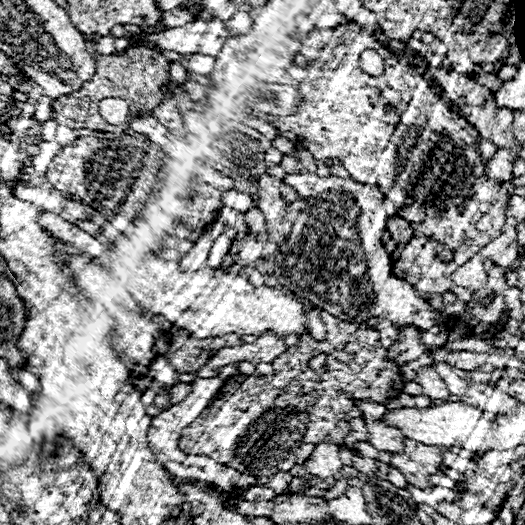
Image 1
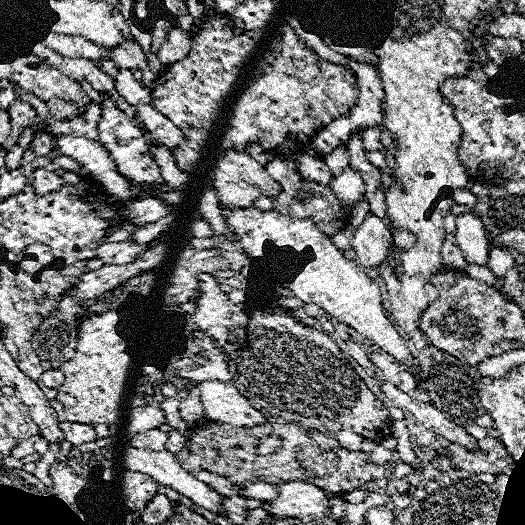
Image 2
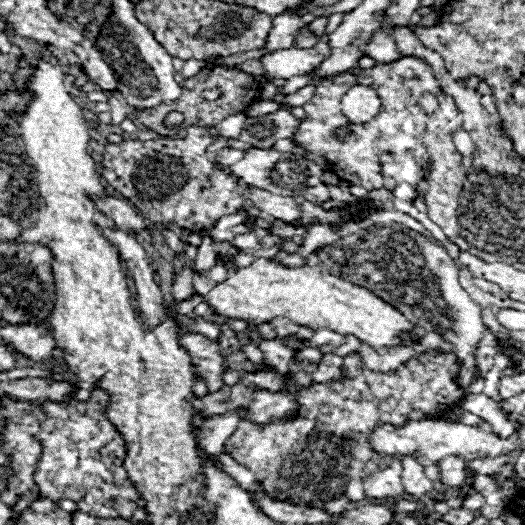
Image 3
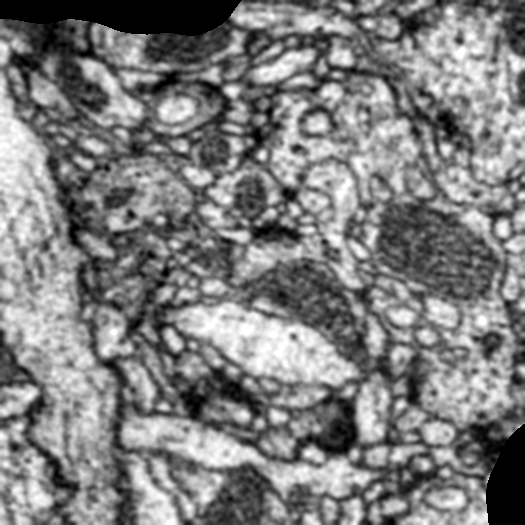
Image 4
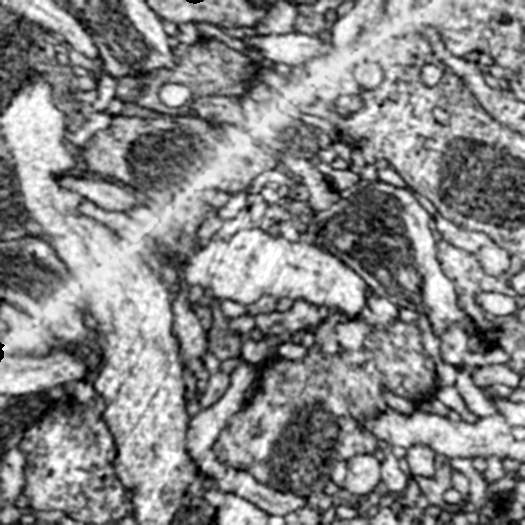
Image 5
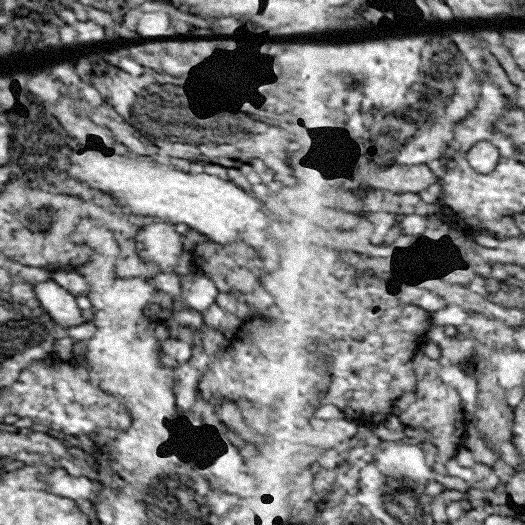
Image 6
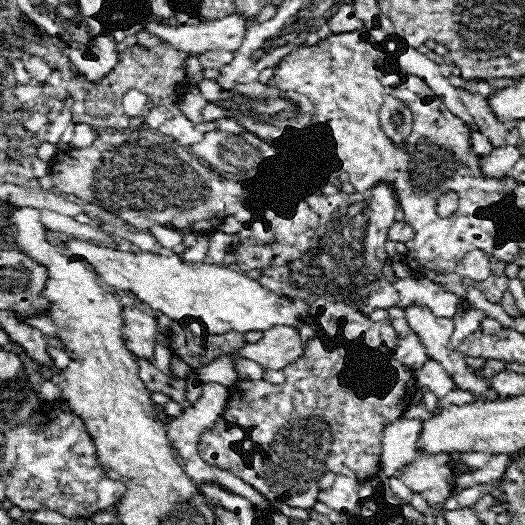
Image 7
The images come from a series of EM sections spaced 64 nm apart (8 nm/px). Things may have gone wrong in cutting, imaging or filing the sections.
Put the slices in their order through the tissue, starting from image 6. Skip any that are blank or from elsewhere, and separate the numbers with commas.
6, 2, 7, 1, 5, 3, 4

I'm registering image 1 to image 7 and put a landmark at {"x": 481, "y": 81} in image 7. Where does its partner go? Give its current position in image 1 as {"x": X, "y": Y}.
{"x": 471, "y": 67}

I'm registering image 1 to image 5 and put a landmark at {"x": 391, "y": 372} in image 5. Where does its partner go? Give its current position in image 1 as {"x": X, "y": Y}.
{"x": 356, "y": 380}

